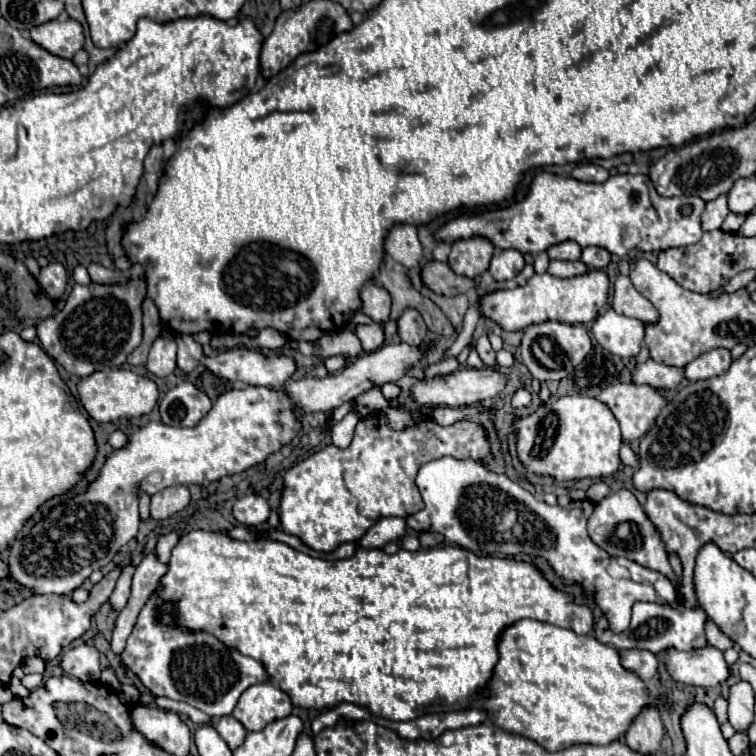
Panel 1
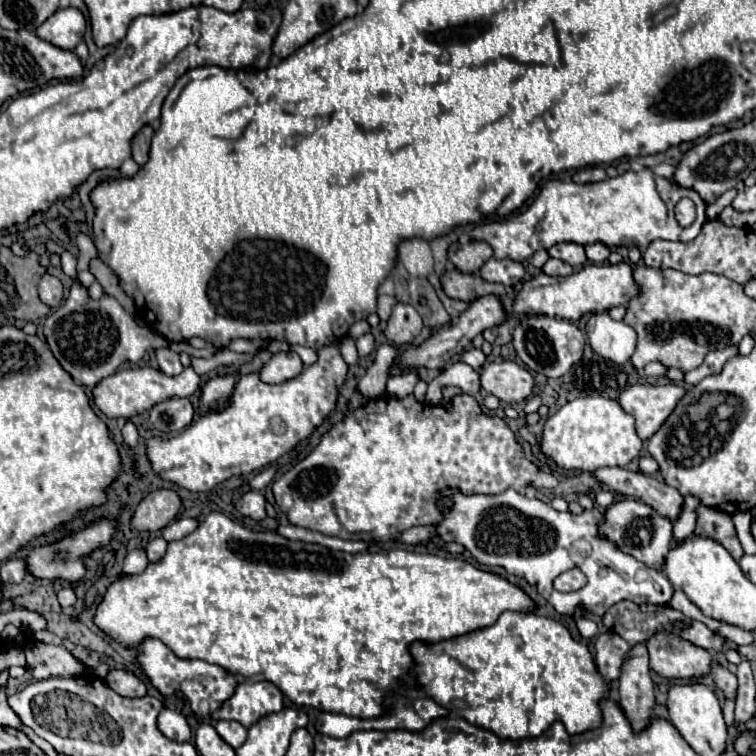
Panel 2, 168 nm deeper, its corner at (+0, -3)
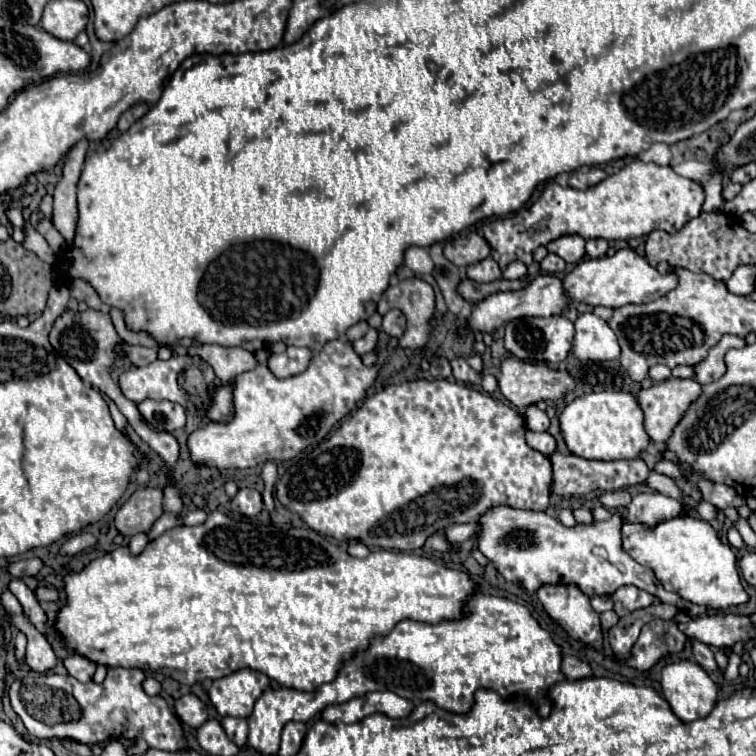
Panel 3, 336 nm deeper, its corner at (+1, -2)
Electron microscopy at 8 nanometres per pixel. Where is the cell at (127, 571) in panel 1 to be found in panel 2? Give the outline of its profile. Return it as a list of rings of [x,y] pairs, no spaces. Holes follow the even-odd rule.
[[[136,549],[126,555],[122,565],[122,575],[140,575],[146,567],[148,567],[148,557],[144,549]]]

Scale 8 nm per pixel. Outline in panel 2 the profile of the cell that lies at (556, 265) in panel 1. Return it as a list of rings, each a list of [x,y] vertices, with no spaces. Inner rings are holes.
[[[548,259],[546,265],[542,267],[542,271],[550,277],[560,277],[560,275],[572,275],[572,265],[560,261],[560,259]]]

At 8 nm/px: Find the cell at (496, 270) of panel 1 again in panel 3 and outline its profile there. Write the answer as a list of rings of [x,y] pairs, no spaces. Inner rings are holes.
[[[485,258],[477,264],[471,264],[465,268],[465,272],[467,272],[467,278],[475,282],[493,282],[501,278],[501,270],[497,262],[493,262],[493,258]]]

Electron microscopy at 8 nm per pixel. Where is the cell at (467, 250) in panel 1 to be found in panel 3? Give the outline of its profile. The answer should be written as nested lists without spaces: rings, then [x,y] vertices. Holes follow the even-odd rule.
[[[471,232],[467,236],[457,236],[445,244],[445,256],[455,266],[469,266],[483,258],[487,258],[491,252],[487,240],[479,236],[477,232]]]

